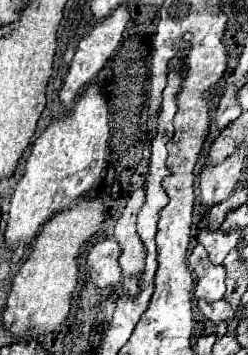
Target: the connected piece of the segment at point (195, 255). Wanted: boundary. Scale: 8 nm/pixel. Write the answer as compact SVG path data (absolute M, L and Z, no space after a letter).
M197 244L189 256L189 268L195 272L197 282L193 294L197 298L205 298L209 302L215 302L225 296L225 268L211 264L207 250Z

